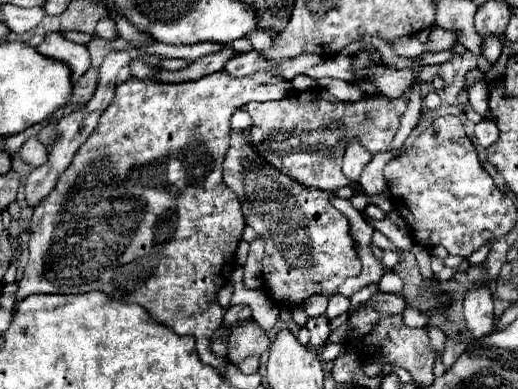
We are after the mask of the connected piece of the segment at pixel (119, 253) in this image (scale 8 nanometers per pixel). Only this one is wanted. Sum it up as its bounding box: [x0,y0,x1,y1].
[16,72,292,368]

